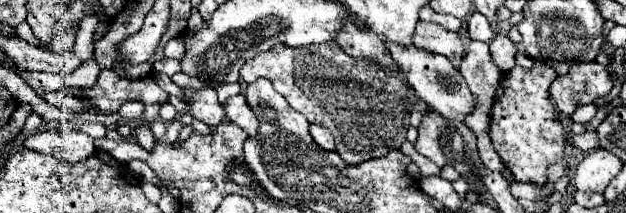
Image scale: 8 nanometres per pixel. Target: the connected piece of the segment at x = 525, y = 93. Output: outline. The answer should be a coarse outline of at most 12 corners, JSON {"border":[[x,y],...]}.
{"border":[[546,63],[502,75],[490,139],[518,183],[564,157]]}

